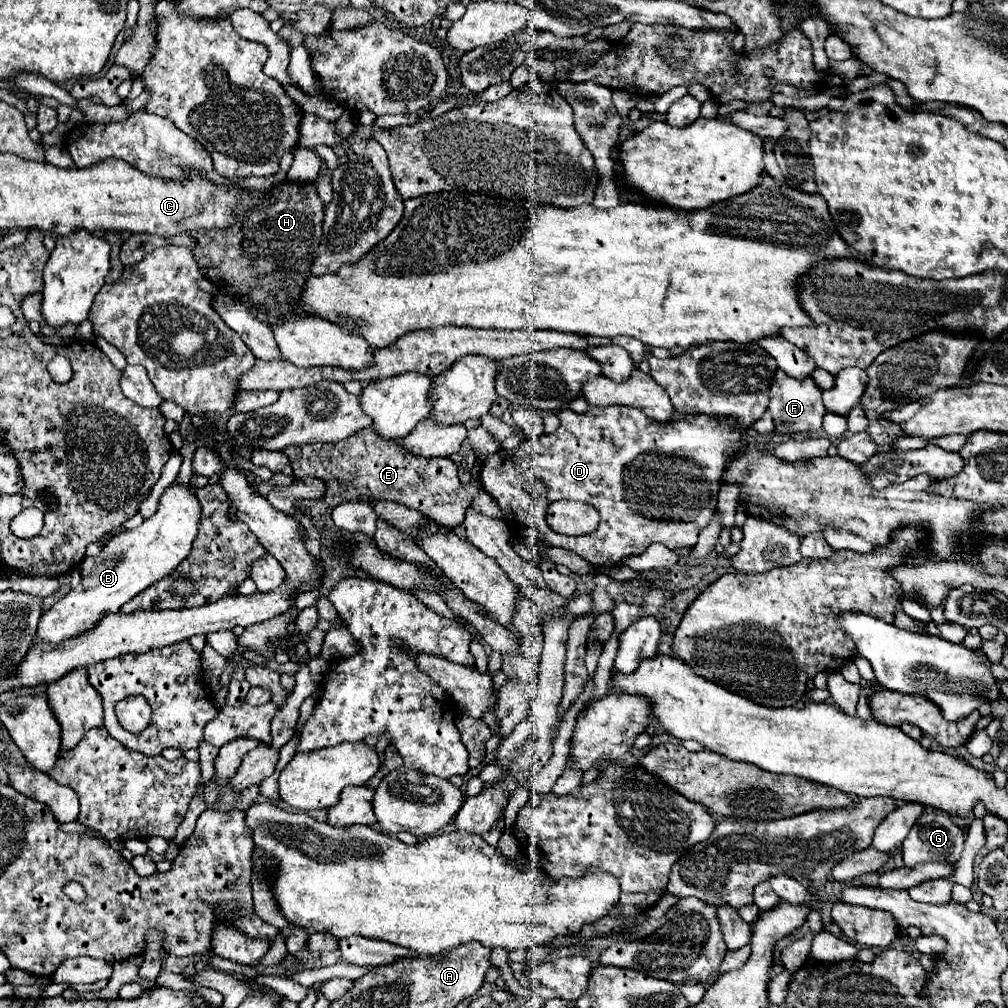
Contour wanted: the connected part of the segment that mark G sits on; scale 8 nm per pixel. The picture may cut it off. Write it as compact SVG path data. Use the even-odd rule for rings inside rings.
M922 813L904 839L902 849L908 867L932 859L956 863L964 849L964 831L946 813Z

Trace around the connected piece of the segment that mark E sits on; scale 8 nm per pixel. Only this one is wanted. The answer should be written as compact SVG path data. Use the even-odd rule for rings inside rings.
M372 427L356 431L348 439L336 443L308 443L290 445L282 449L294 469L296 479L316 477L324 481L324 503L336 507L344 501L396 501L410 509L416 509L440 525L458 527L464 521L472 495L484 491L481 485L462 485L456 473L456 465L448 457L424 459L412 455L398 441L382 439Z

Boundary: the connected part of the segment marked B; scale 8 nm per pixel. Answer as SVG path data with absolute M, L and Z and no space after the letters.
M172 483L158 499L156 513L140 527L122 531L112 537L96 557L86 557L80 563L82 581L66 597L56 601L40 619L36 639L48 643L62 643L76 637L98 623L100 617L120 611L132 597L174 573L176 567L190 555L192 543L198 535L200 503L192 483Z

